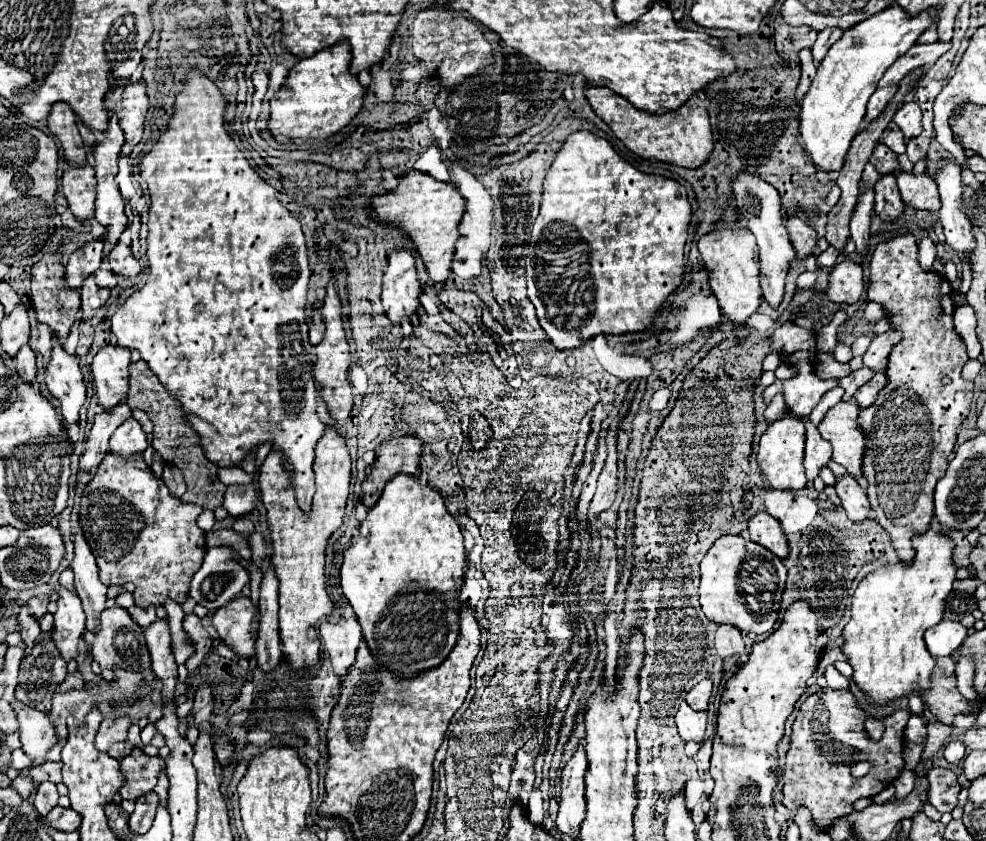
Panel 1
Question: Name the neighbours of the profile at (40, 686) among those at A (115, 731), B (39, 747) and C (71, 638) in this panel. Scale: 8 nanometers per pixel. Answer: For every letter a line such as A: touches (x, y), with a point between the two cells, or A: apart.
A: apart
B: touches (29, 705)
C: touches (57, 647)

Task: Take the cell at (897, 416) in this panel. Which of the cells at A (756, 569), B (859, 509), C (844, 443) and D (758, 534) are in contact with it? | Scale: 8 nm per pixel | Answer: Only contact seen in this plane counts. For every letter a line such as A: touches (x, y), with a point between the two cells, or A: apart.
A: apart
B: touches (867, 499)
C: touches (864, 439)
D: apart

